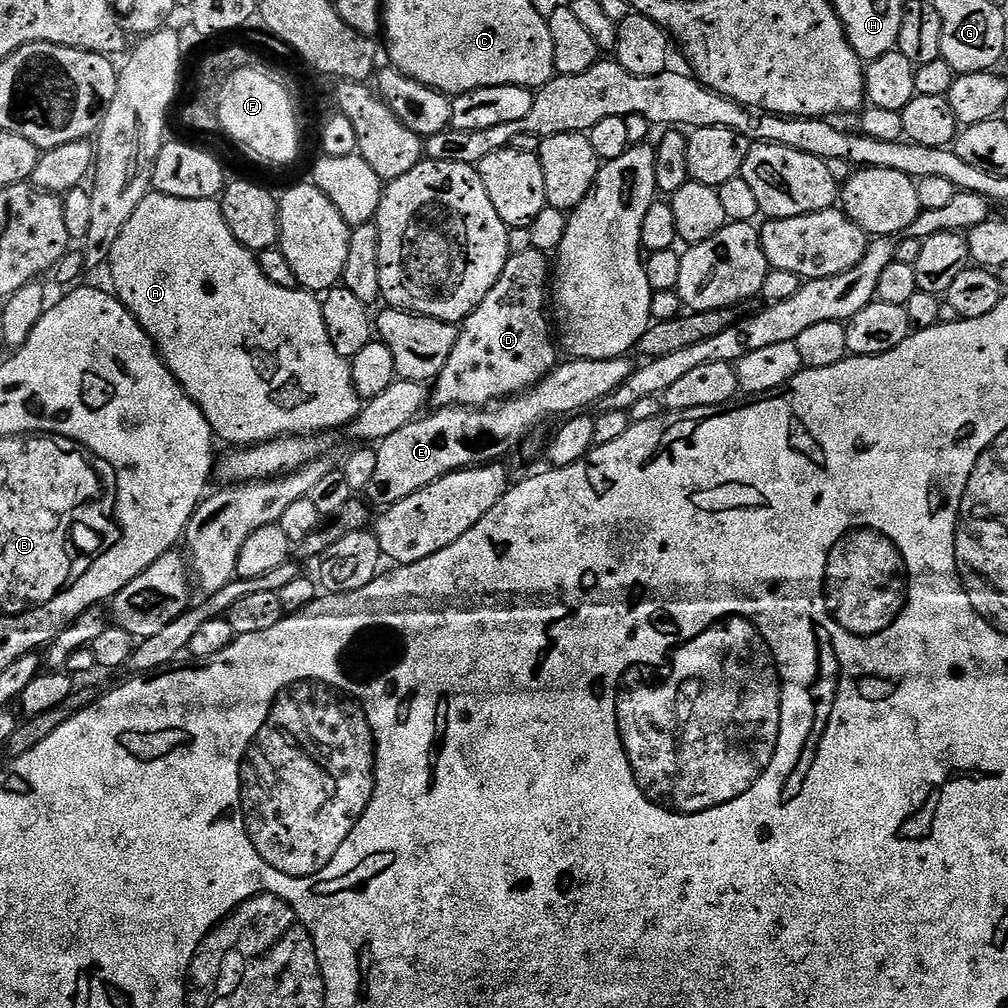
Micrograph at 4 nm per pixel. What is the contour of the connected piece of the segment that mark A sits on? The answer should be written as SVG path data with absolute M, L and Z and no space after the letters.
M155 190L149 192L146 198L142 198L138 210L130 214L130 222L126 222L122 234L118 234L118 242L114 242L114 250L106 268L107 271L112 271L111 291L123 302L126 310L130 310L142 330L146 330L146 334L152 337L164 365L184 387L188 397L200 407L202 414L206 414L213 433L223 443L225 440L226 443L232 444L228 446L264 444L268 440L278 439L279 436L328 434L333 431L331 428L343 429L360 412L362 401L354 386L351 363L345 356L338 354L338 350L334 350L334 342L326 332L323 303L313 293L301 287L286 290L282 286L274 286L274 282L270 282L270 278L262 274L257 253L242 246L238 238L230 234L230 226L226 226L226 218L216 200L187 200L167 196Z

